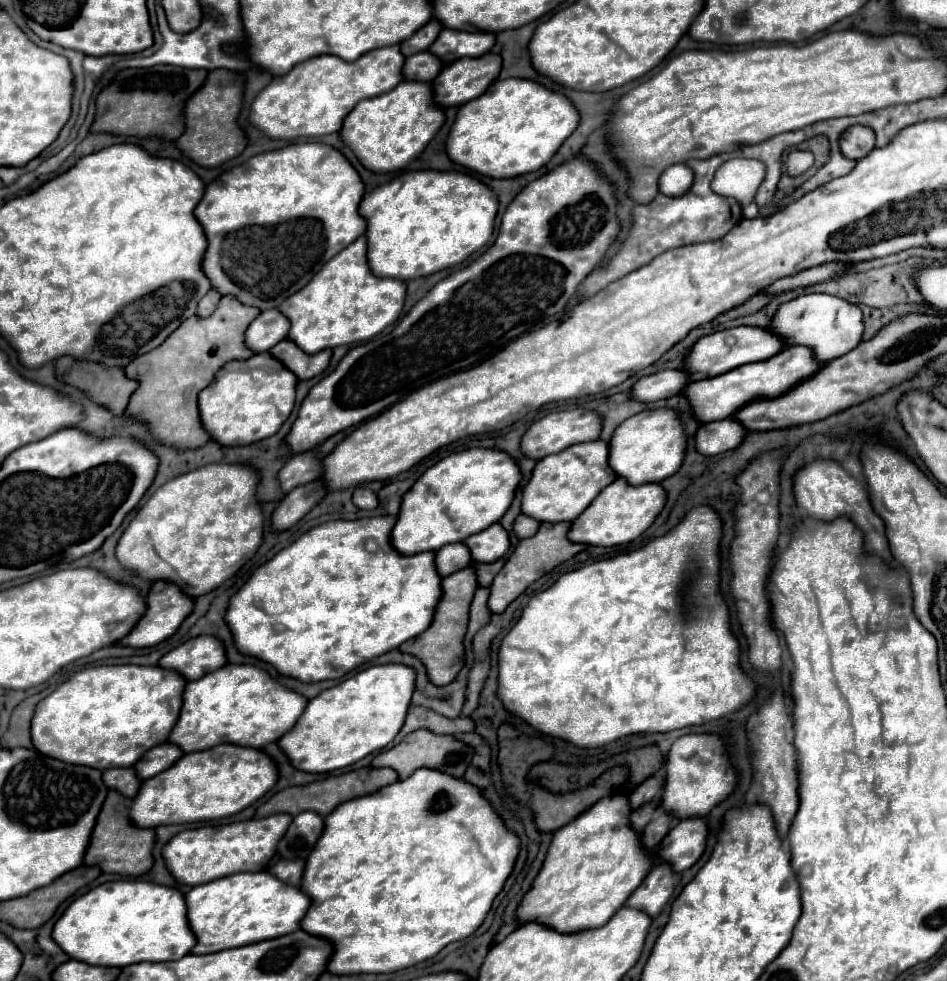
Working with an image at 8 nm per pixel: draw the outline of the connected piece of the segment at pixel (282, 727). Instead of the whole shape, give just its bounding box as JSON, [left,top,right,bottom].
[168,664,306,754]

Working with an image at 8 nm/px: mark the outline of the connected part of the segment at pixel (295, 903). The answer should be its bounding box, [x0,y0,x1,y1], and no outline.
[186,870,310,954]

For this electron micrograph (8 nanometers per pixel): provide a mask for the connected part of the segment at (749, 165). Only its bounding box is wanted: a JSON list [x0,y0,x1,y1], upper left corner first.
[712,158,766,206]

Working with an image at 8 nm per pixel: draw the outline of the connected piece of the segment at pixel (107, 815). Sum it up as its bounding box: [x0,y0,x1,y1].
[84,790,154,876]

